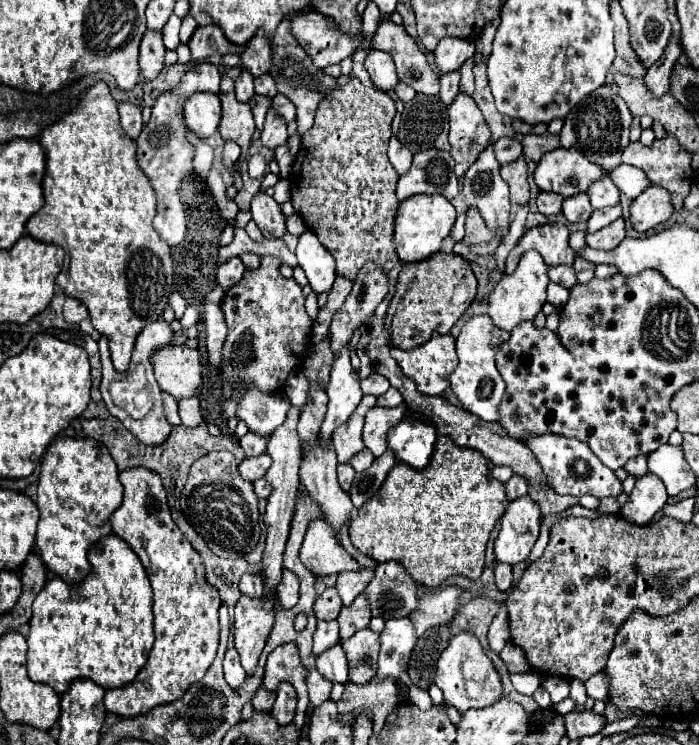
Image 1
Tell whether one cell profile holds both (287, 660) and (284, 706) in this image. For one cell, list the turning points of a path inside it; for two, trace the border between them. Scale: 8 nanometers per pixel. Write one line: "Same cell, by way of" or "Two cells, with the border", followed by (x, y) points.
Two cells, with the border (276, 693), (278, 691), (278, 688), (280, 687), (280, 684), (291, 684), (294, 687), (294, 690), (297, 694), (296, 712)

